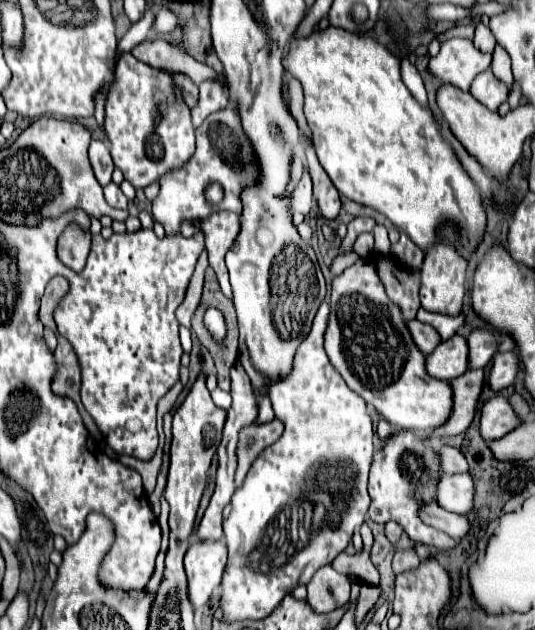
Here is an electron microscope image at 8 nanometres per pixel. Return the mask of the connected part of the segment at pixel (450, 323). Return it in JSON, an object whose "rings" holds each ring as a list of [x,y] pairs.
{"rings":[[[419,308],[417,318],[419,318],[421,322],[433,326],[443,340],[447,340],[447,338],[451,338],[453,334],[457,334],[457,330],[461,328],[461,324],[463,324],[463,320],[465,320],[463,314],[461,314],[461,316],[445,316],[445,314],[429,312],[429,310],[425,310],[425,308]]]}

